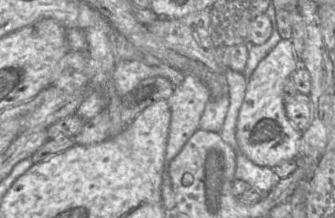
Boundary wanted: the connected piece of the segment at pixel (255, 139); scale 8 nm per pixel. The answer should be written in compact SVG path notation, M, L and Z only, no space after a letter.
M281 39L259 62L247 79L244 101L241 105L236 139L241 151L259 166L274 168L280 162L296 158L303 132L289 120L283 99L284 86L301 65L290 40Z

